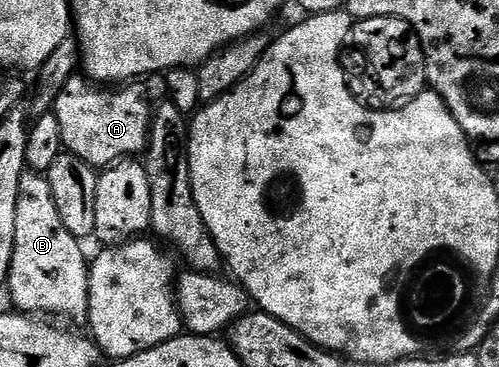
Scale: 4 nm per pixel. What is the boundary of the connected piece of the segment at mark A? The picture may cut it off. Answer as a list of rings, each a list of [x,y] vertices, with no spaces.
[[[75,74],[60,90],[60,98],[56,98],[53,109],[60,122],[63,149],[88,162],[95,170],[105,170],[119,160],[145,153],[154,103],[165,101],[167,96],[166,82],[162,78],[146,78],[129,86],[99,86],[85,75]]]

